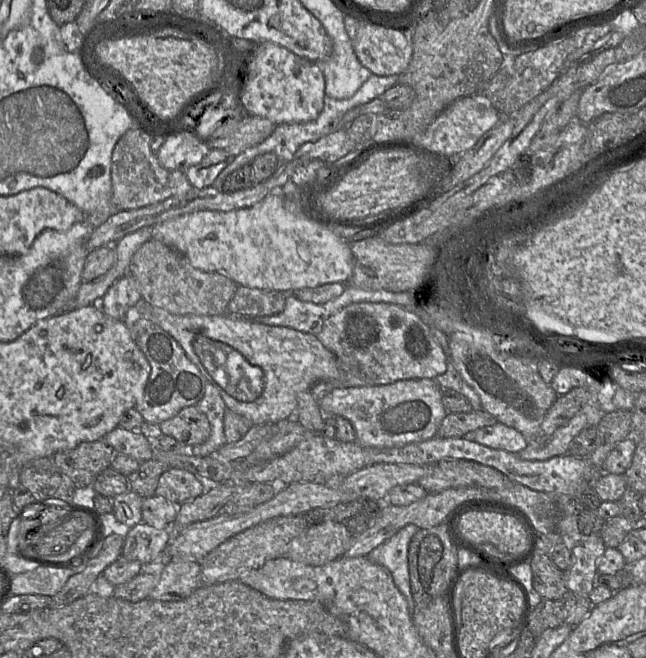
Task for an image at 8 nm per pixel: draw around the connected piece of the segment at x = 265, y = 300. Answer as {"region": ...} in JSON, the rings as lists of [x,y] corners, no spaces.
{"region":[[[238,286],[227,306],[227,314],[255,318],[282,312],[287,295],[279,291]]]}

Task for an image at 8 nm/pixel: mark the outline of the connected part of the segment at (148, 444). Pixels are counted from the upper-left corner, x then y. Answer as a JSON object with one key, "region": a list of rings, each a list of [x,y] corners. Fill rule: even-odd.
{"region":[[[119,426],[108,432],[102,440],[111,446],[115,453],[129,455],[139,462],[153,458],[155,443],[139,430],[126,430]]]}

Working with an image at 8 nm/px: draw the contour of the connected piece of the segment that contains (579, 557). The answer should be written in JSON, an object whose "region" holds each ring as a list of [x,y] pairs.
{"region":[[[600,533],[583,536],[571,549],[571,566],[565,572],[569,592],[589,596],[596,586],[597,566],[605,549]]]}

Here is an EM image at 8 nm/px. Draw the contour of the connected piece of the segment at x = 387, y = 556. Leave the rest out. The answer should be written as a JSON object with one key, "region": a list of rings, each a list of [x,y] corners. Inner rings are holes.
{"region":[[[408,524],[366,556],[370,561],[390,572],[396,587],[407,601],[411,615],[414,613],[414,600],[410,587],[408,548],[418,531],[419,528],[416,525]]]}

